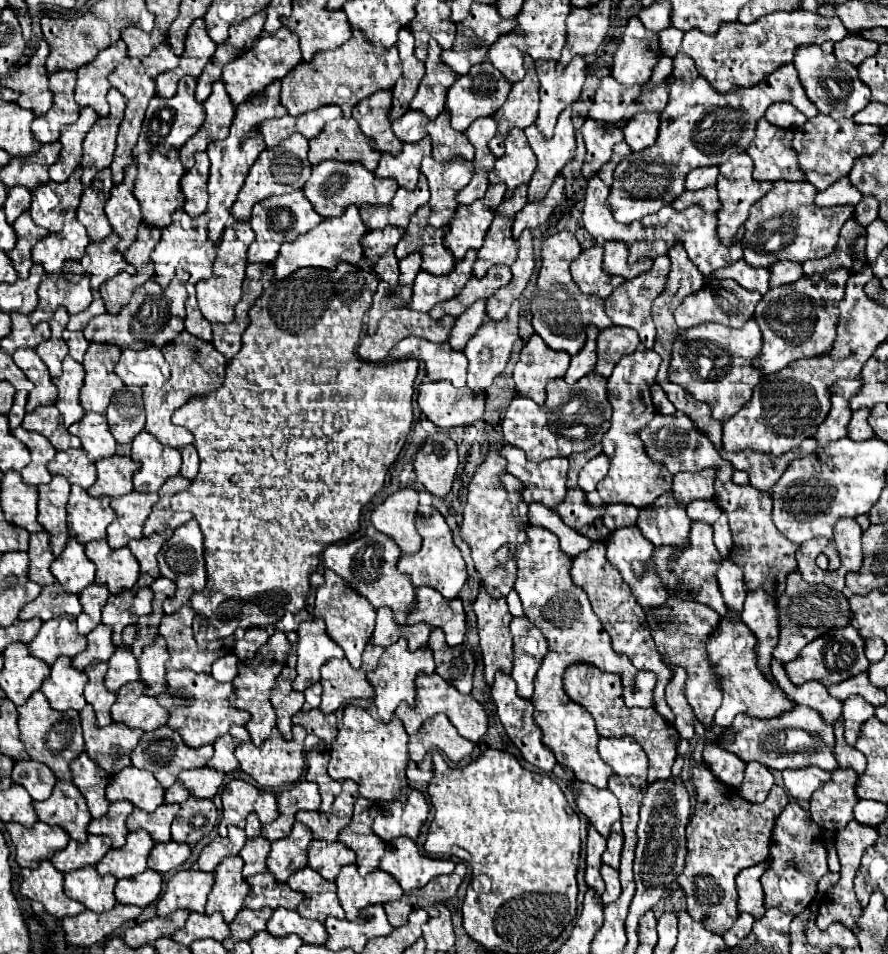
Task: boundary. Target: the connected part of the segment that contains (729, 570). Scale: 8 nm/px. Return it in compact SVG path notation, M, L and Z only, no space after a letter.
M723 559L721 571L717 571L717 579L719 579L719 587L721 587L721 593L723 593L723 599L729 607L729 611L733 615L737 615L743 607L745 597L747 597L741 569L737 565L729 563L729 559Z

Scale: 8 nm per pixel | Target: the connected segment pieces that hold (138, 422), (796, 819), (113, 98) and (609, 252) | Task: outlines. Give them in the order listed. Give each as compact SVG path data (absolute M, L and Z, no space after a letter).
M123 387L117 391L105 411L111 433L117 443L131 443L145 427L143 393L139 387Z
M789 803L773 827L771 837L771 865L763 873L761 883L765 891L765 907L779 909L783 913L803 913L817 895L817 881L829 871L827 851L823 847L821 827L809 819L809 815L799 807L799 803Z
M111 88L107 94L107 101L110 105L110 115L99 117L99 121L93 125L93 129L85 135L85 149L83 159L91 169L83 169L83 185L87 187L93 177L111 165L113 151L115 151L115 137L117 129L124 115L126 98L115 88Z
M609 241L609 243L603 243L603 249L605 249L603 271L607 271L609 275L621 275L625 279L635 279L643 271L649 271L649 265L645 265L647 261L641 261L641 263L635 263L635 265L629 265L627 263L629 251L627 251L625 243Z

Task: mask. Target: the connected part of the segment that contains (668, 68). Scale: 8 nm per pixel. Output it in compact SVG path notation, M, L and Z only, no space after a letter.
M661 55L661 63L657 63L657 71L653 71L653 83L661 83L669 73L673 71L673 59L667 55Z

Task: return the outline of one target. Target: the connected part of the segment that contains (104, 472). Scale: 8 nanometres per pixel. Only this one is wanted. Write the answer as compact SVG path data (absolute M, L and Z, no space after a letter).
M113 455L95 463L97 481L87 489L91 497L119 497L133 491L133 475L137 471L137 461L125 455Z

